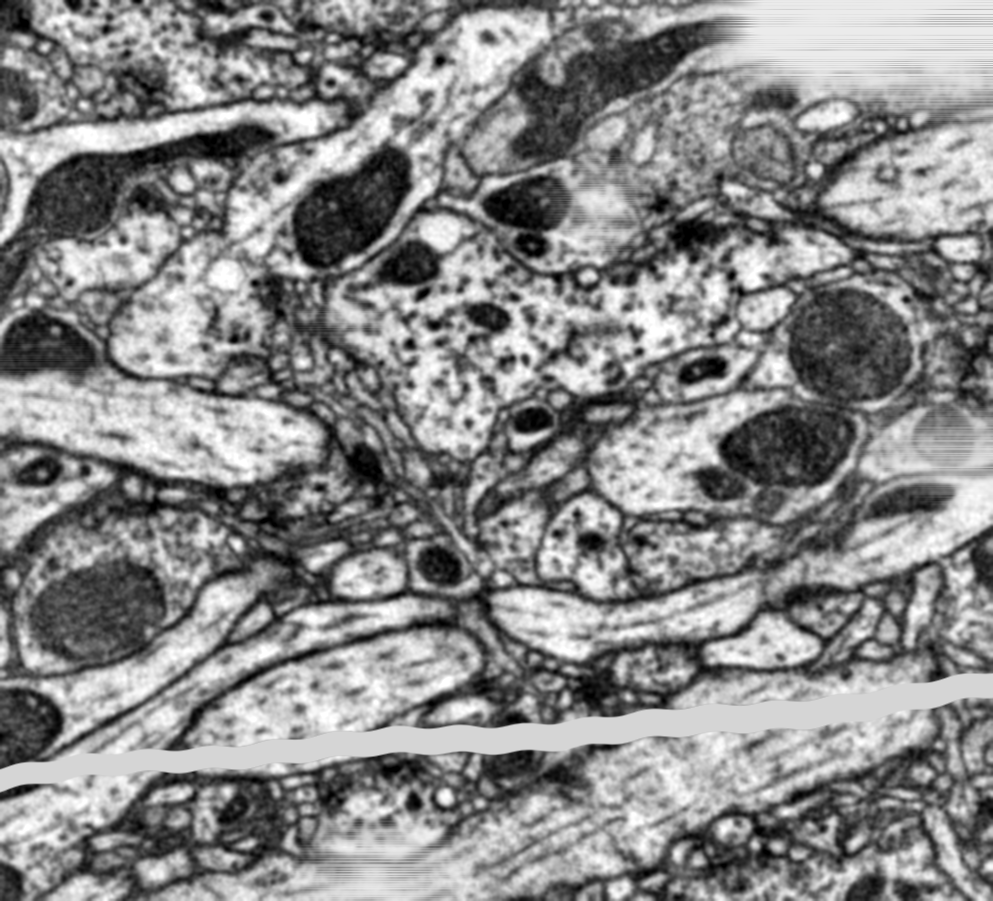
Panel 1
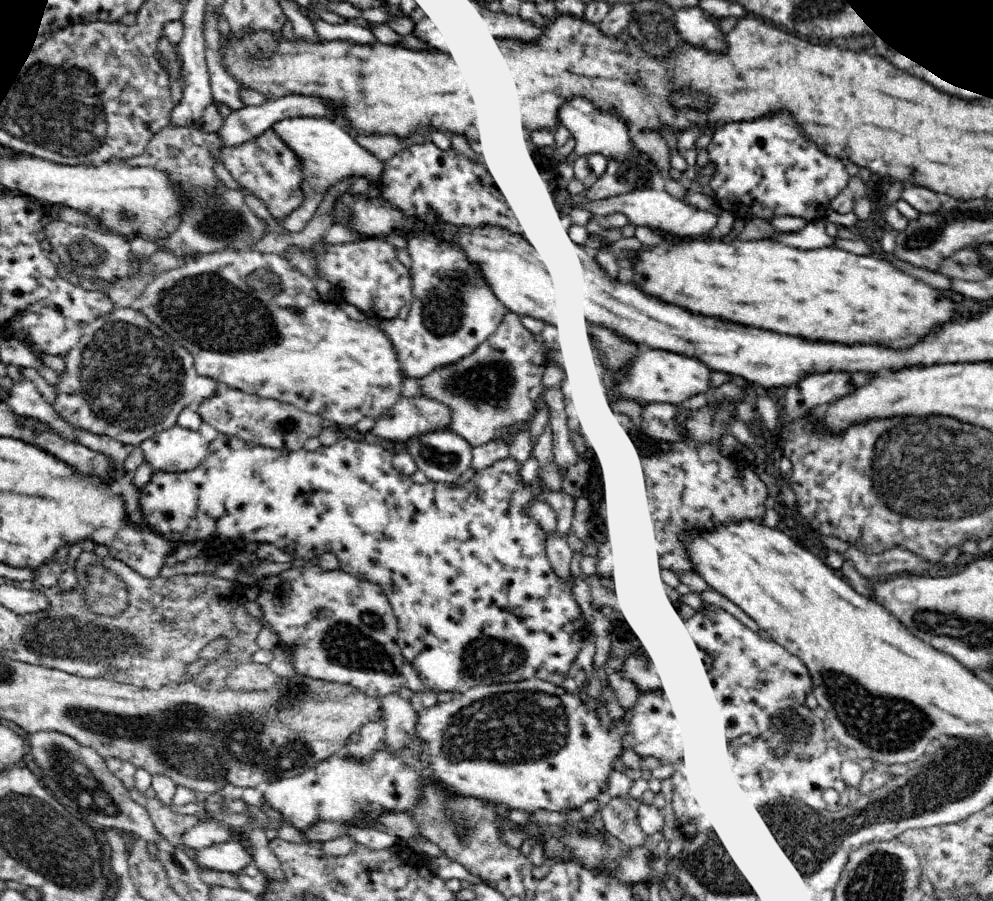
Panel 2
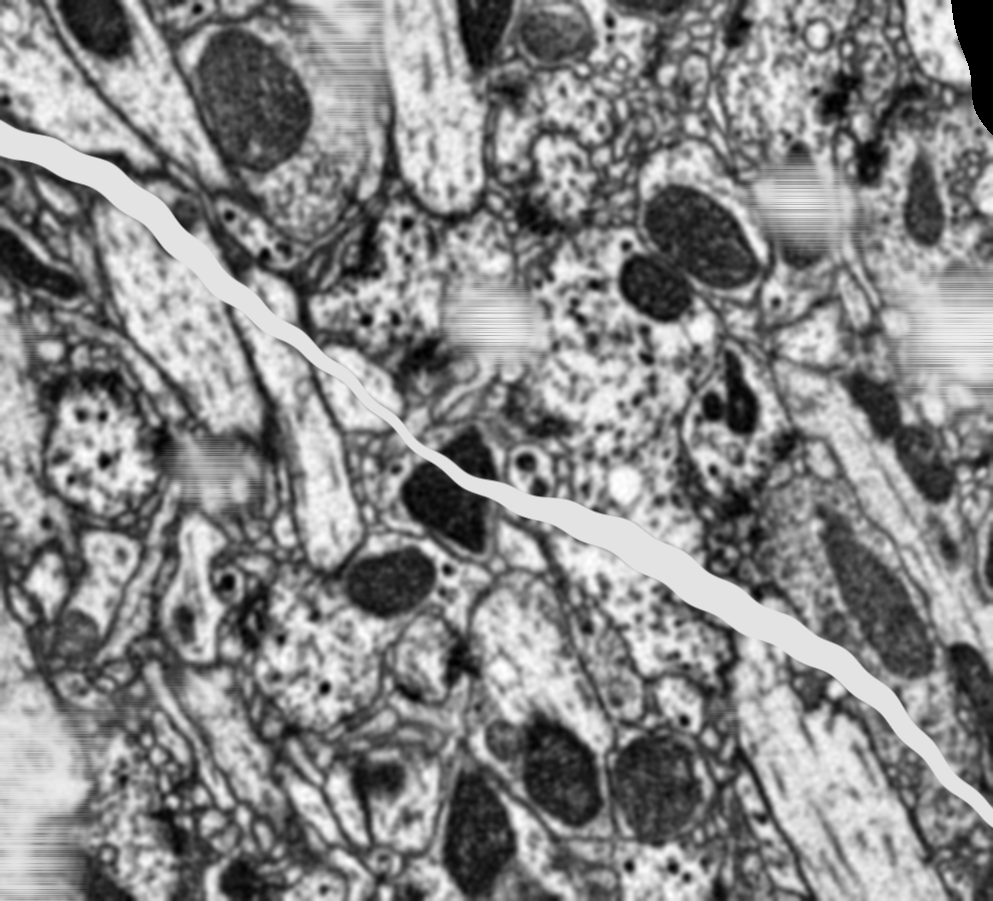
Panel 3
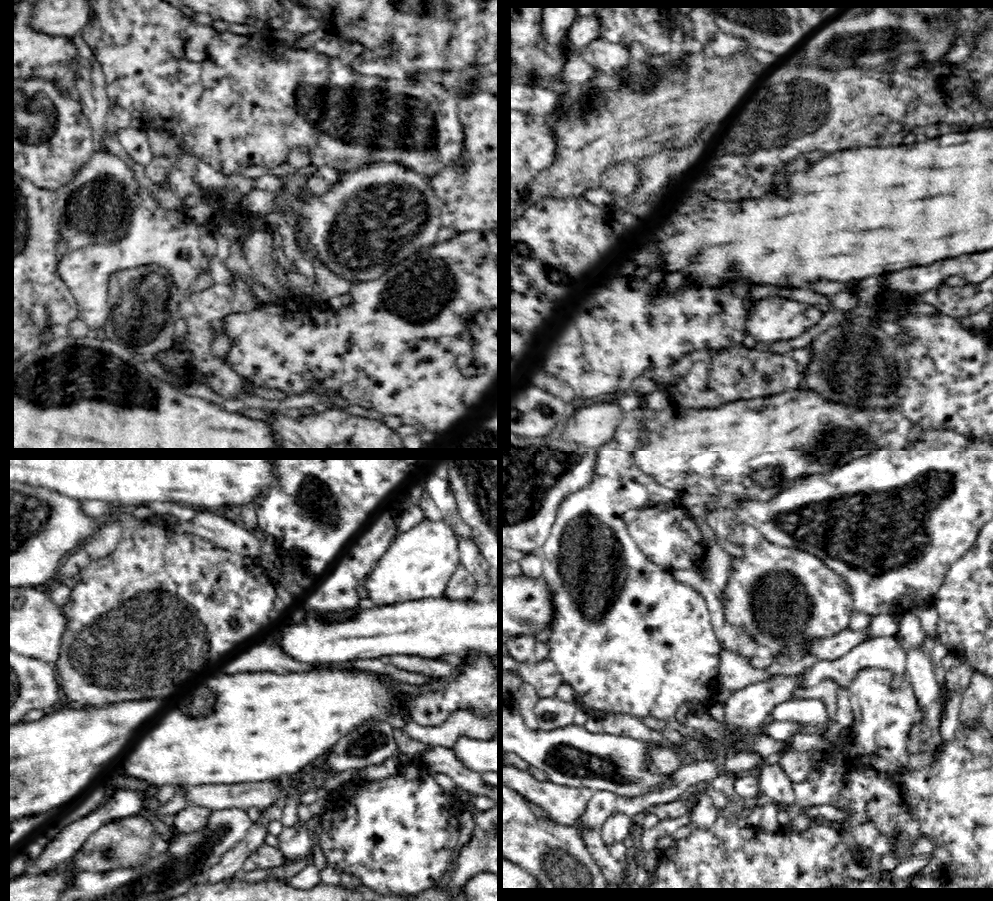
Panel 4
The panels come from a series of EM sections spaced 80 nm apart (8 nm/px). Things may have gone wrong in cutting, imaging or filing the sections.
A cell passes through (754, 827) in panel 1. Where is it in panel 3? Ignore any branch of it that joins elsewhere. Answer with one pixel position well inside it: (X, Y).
(166, 735)

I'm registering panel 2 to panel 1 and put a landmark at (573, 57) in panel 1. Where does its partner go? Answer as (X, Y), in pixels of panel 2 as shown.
(245, 758)

